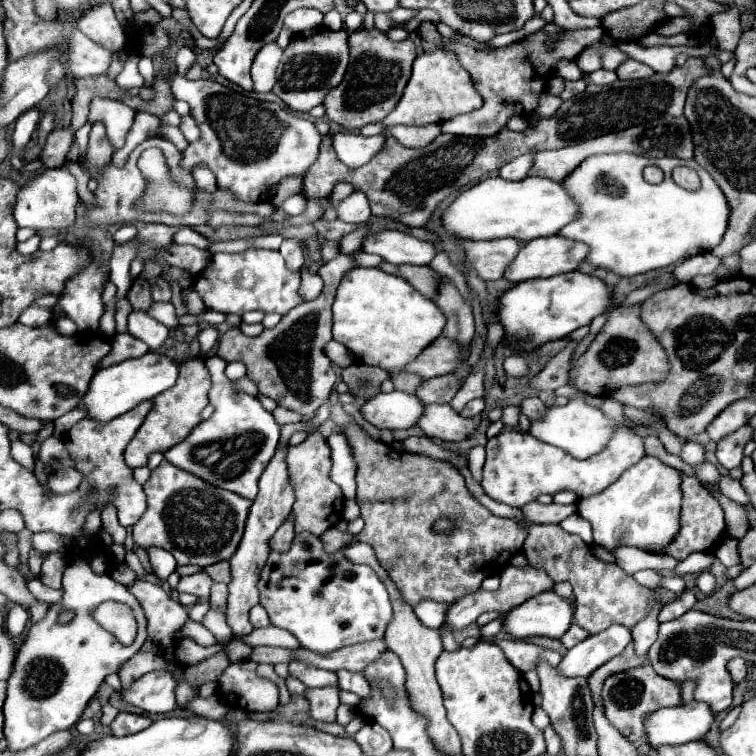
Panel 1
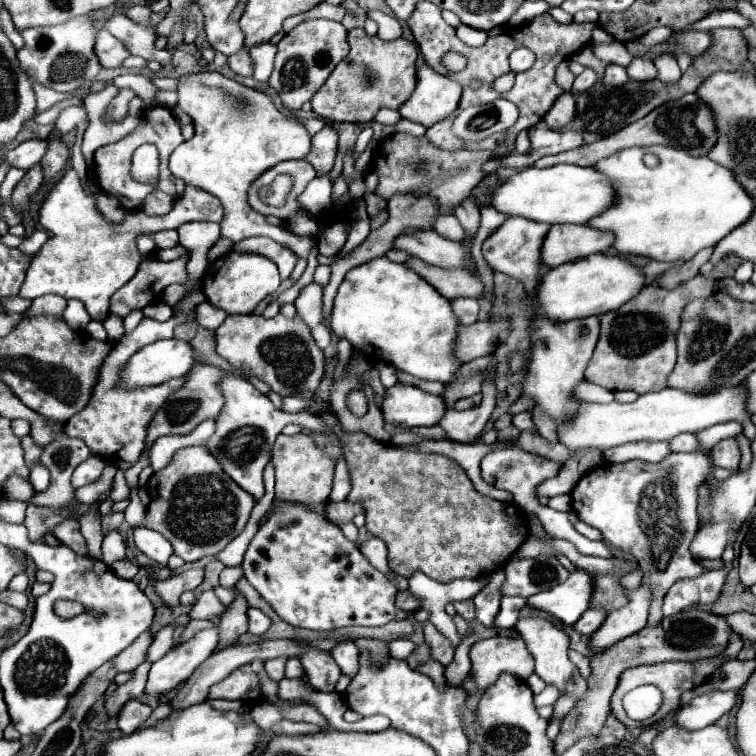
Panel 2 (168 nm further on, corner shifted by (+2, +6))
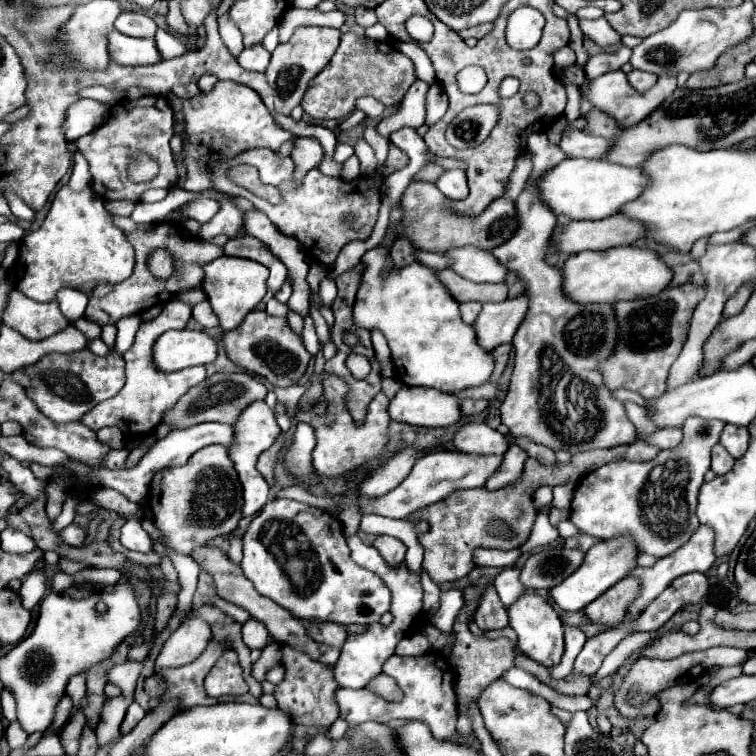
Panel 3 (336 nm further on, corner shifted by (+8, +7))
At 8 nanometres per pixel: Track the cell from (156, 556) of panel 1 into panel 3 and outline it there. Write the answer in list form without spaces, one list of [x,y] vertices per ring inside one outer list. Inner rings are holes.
[[[138,518],[126,520],[126,524],[122,526],[120,542],[122,542],[128,550],[136,550],[136,552],[150,552],[150,550],[152,550],[152,538],[150,538],[148,532],[142,528],[142,524],[140,524]]]

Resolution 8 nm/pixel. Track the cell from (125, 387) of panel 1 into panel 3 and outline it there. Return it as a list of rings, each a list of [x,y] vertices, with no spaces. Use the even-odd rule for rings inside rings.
[[[168,330],[154,344],[154,362],[164,372],[210,364],[218,356],[218,340],[204,330]]]

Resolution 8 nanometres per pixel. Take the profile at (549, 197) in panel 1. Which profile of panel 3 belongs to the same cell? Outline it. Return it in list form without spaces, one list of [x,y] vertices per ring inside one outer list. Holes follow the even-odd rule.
[[[568,158],[546,172],[540,182],[542,200],[556,212],[572,220],[600,220],[616,214],[626,202],[636,200],[648,186],[648,176],[640,168],[626,168],[608,160]],[[584,216],[584,218],[582,218]]]

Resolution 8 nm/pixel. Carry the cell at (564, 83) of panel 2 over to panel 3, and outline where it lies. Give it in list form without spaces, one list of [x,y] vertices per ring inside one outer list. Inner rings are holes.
[[[562,46],[560,50],[556,50],[556,54],[554,54],[554,64],[556,64],[556,66],[568,68],[568,66],[572,66],[574,62],[576,62],[576,54],[574,54],[574,50],[572,50],[570,46]]]

